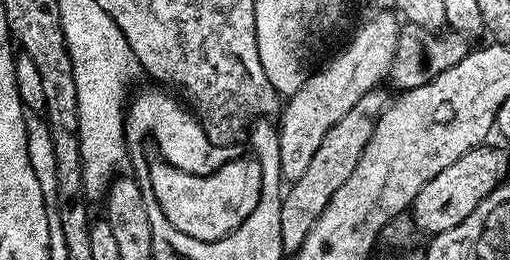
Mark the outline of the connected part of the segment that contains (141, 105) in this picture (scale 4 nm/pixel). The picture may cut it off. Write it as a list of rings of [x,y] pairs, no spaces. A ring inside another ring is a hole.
[[[164,89],[156,90],[160,91],[144,91],[137,99],[135,96],[131,100],[126,111],[127,134],[136,139],[156,139],[156,147],[160,150],[159,158],[163,162],[183,171],[207,172],[210,167],[208,155],[200,144],[205,142],[206,132],[199,118],[179,98],[176,100],[174,96],[167,95],[172,93]]]

